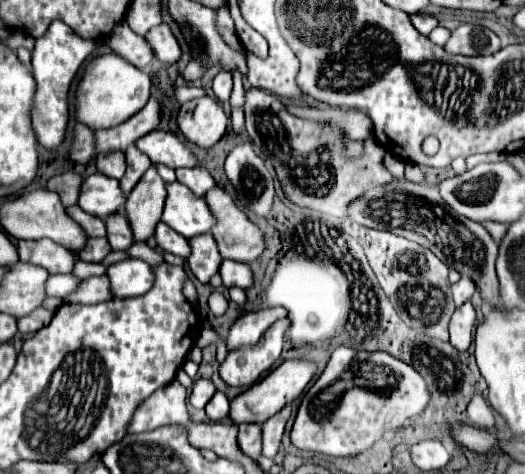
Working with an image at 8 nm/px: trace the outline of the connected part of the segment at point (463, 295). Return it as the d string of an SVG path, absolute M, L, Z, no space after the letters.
M465 276L459 282L455 282L451 288L453 288L453 298L455 298L457 306L461 306L463 302L467 302L473 296L473 292L477 290L477 286L473 286L473 280L465 278Z

